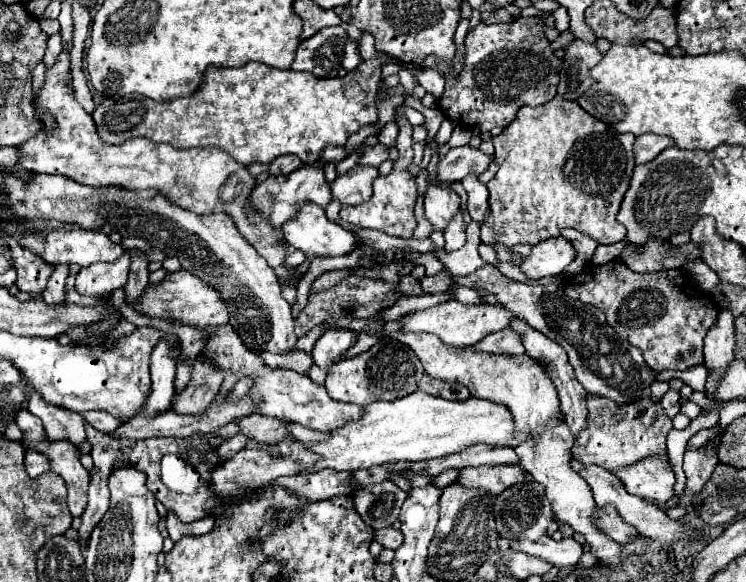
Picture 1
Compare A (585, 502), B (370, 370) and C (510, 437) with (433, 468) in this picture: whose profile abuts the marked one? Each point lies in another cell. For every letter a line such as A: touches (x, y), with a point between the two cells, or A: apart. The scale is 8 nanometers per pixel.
A: touches (517, 455)
B: apart
C: touches (464, 450)

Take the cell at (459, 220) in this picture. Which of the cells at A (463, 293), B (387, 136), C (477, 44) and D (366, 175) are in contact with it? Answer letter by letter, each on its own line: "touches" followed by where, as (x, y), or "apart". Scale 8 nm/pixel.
A: apart
B: apart
C: apart
D: apart

